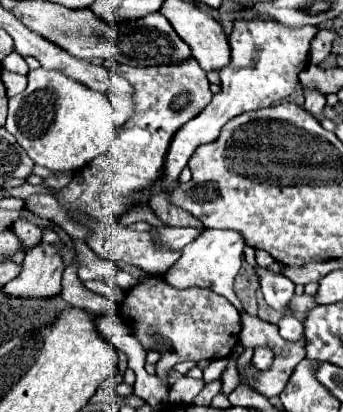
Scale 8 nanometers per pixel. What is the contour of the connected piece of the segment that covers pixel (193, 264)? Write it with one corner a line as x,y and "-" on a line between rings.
204,229
192,243
188,243
182,249
180,259
164,273
164,277
168,277
168,283
172,287
178,287
178,289
192,287
192,285
212,289
212,291
216,291
216,293
226,297
242,313
243,306
236,296
233,286
234,277
238,275
240,265
242,265
244,247
246,247
246,241
244,241
244,237
238,231

